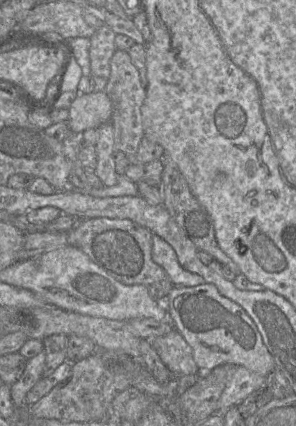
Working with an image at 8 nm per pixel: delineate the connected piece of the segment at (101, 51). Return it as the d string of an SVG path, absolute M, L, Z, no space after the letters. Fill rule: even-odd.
M105 24L90 37L91 75L109 79L110 61L118 50L115 45L115 37L116 33Z

